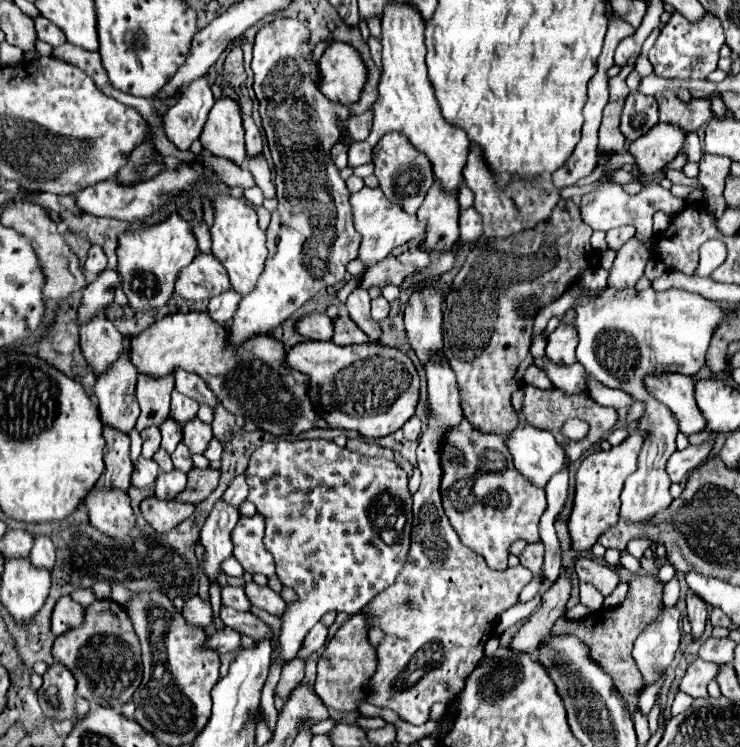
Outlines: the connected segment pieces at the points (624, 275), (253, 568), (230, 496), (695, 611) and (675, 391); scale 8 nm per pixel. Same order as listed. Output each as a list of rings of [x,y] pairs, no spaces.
[[[631,238],[617,252],[617,258],[609,270],[607,286],[611,286],[611,288],[633,288],[635,282],[643,276],[645,264],[649,260],[651,260],[649,250],[637,238]]]
[[[255,514],[251,518],[241,516],[237,526],[233,528],[233,556],[241,562],[241,566],[251,574],[275,574],[273,556],[265,550],[263,544],[263,532],[265,532],[265,520],[261,514]]]
[[[241,474],[241,476],[231,480],[229,488],[223,494],[223,500],[233,504],[235,508],[239,508],[239,504],[247,498],[247,490],[249,490],[249,486],[247,486],[247,480],[245,480],[245,474]]]
[[[687,592],[685,596],[685,602],[687,602],[687,618],[691,622],[691,628],[693,628],[693,638],[699,638],[705,630],[705,620],[707,620],[707,604],[695,594],[695,592]]]
[[[657,374],[657,376],[647,376],[645,384],[651,396],[655,396],[659,402],[669,406],[669,410],[673,412],[679,424],[679,430],[685,436],[705,430],[705,418],[701,416],[701,410],[697,408],[693,396],[695,384],[691,376]]]

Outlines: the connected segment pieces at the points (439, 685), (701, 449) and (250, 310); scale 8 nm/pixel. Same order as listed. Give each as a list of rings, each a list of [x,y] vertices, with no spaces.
[[[431,358],[425,366],[429,384],[429,424],[419,438],[417,464],[423,474],[419,490],[413,494],[413,528],[411,528],[411,550],[407,554],[405,568],[399,572],[395,584],[385,592],[377,594],[369,606],[363,608],[365,614],[377,616],[371,620],[369,640],[377,648],[377,672],[369,680],[369,702],[375,706],[391,708],[401,720],[409,724],[425,724],[429,720],[429,710],[435,702],[449,702],[457,690],[461,690],[465,676],[483,658],[483,648],[493,634],[493,622],[501,612],[519,602],[519,592],[533,578],[525,566],[515,566],[507,570],[491,570],[483,556],[467,548],[457,532],[451,528],[443,504],[441,504],[441,448],[445,436],[461,424],[461,398],[455,374],[445,358]]]
[[[709,432],[709,440],[705,440],[705,444],[687,446],[685,450],[675,452],[667,462],[667,474],[669,474],[671,482],[679,484],[691,470],[695,470],[711,454],[717,436],[719,436],[719,432]]]
[[[277,16],[273,22],[265,24],[255,38],[251,70],[255,74],[253,90],[259,100],[259,114],[275,164],[275,188],[279,206],[275,208],[275,212],[271,212],[271,224],[265,232],[269,256],[265,260],[261,280],[257,280],[257,288],[249,292],[249,296],[241,298],[239,310],[229,326],[229,340],[233,344],[239,344],[255,334],[269,334],[323,288],[339,284],[347,272],[347,264],[357,258],[361,246],[361,236],[357,236],[349,212],[349,190],[331,158],[331,148],[341,138],[339,124],[349,118],[349,108],[345,104],[335,104],[321,94],[319,66],[317,62],[313,62],[309,28],[297,20],[287,20],[283,16]]]

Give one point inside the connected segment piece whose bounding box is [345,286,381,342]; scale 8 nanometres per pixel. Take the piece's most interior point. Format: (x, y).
(357, 304)

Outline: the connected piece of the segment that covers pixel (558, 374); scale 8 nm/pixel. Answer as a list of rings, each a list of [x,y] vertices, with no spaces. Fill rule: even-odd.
[[[541,356],[535,360],[535,366],[545,370],[549,380],[555,384],[555,388],[563,390],[565,394],[583,394],[587,392],[587,382],[585,382],[585,368],[575,362],[571,366],[559,366],[553,364],[547,356]]]

